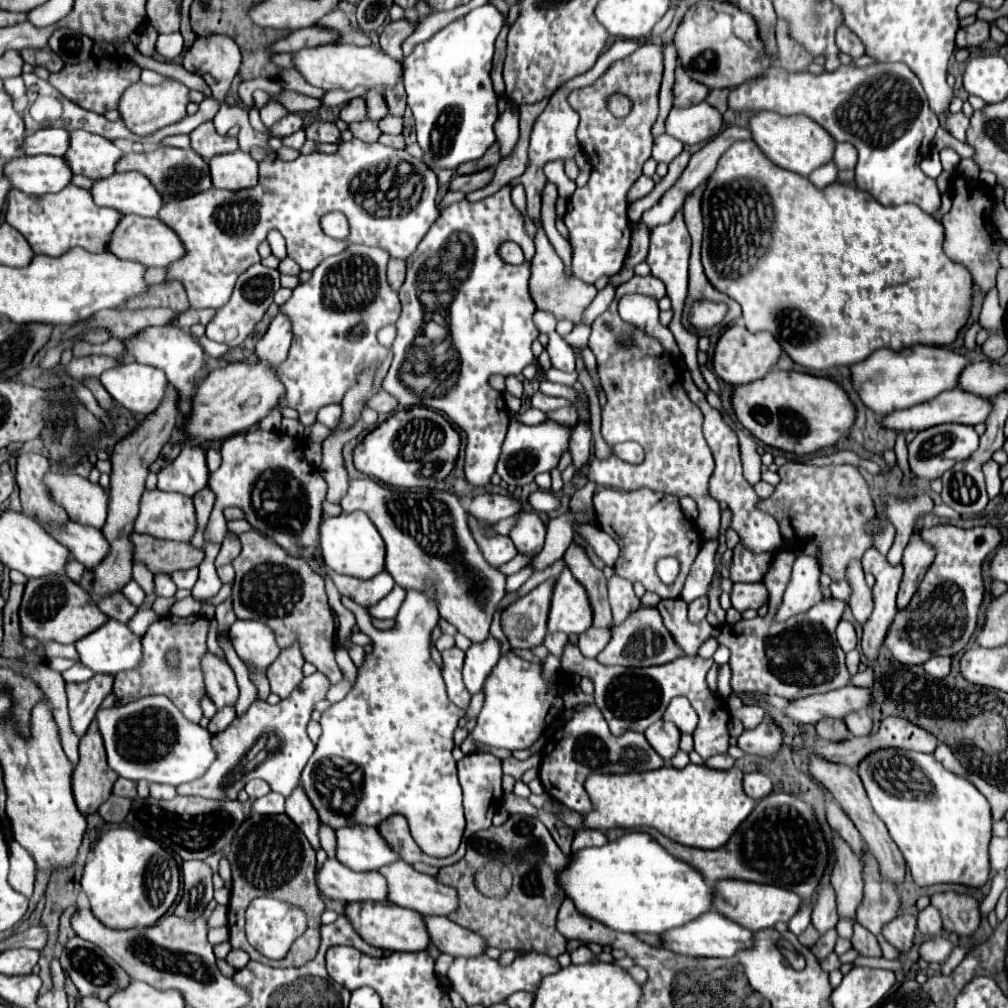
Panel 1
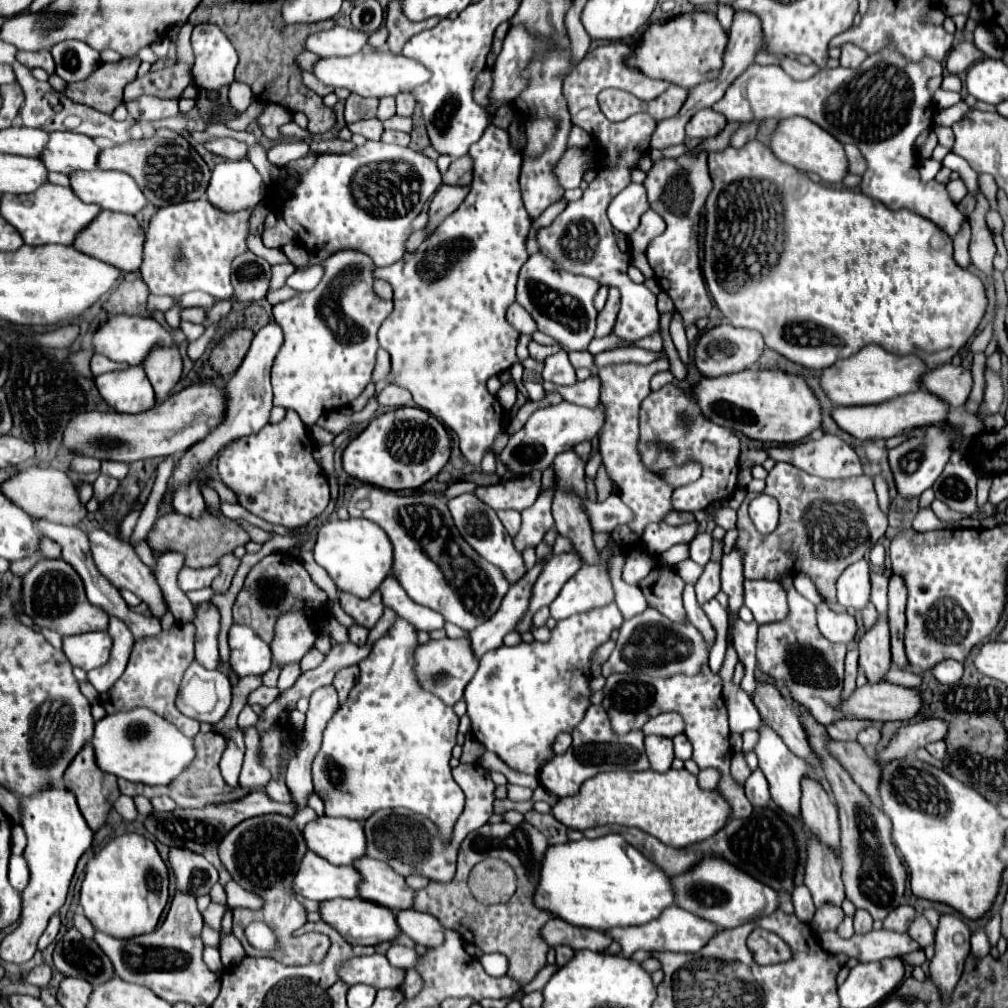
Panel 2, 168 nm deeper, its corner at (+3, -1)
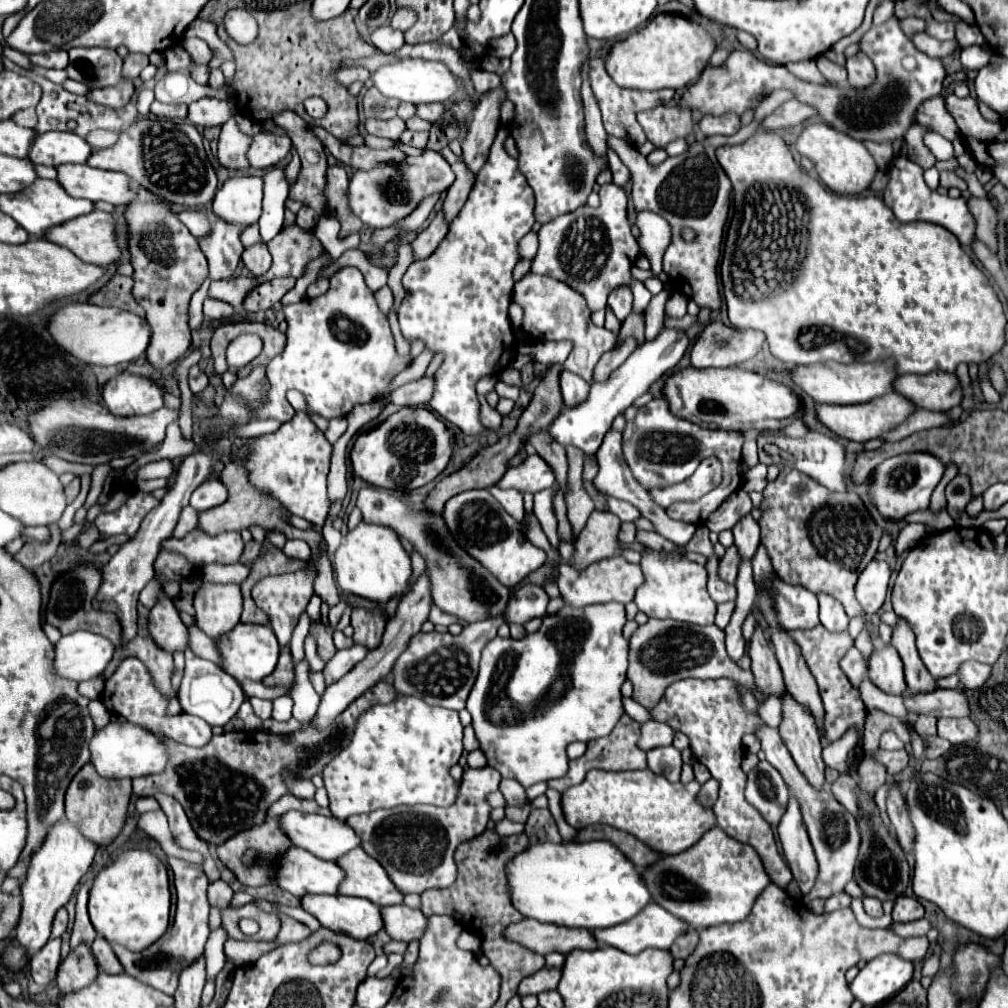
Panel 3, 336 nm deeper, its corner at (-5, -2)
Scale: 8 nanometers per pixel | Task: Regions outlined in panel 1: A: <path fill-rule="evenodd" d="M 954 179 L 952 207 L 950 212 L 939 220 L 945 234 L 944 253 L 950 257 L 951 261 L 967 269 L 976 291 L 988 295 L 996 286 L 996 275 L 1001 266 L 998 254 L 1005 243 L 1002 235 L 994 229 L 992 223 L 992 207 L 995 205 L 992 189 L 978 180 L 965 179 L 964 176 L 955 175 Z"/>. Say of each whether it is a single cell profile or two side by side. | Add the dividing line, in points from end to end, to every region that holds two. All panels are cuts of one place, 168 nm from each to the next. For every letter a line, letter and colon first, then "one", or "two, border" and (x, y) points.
A: one

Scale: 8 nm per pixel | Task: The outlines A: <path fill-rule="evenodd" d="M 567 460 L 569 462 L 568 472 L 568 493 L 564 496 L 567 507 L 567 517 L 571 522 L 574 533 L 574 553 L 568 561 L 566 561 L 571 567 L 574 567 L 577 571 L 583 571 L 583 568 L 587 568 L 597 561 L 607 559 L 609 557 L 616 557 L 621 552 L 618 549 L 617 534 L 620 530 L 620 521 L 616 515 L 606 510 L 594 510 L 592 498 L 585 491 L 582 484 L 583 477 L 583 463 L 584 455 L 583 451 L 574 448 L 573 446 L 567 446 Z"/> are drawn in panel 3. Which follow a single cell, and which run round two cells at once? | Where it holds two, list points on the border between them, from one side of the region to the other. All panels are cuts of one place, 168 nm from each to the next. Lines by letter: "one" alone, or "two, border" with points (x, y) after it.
A: two, border (593, 509), (584, 524), (575, 539)

